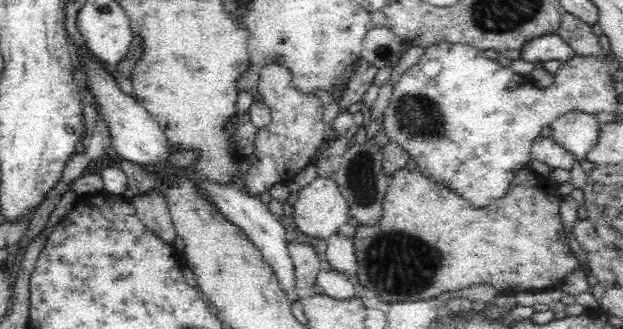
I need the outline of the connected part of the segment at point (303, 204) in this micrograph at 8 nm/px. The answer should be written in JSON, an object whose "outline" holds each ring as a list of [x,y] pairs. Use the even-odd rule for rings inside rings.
{"outline":[[[317,176],[299,192],[292,216],[300,232],[326,241],[340,234],[339,229],[350,215],[337,182],[328,176]]]}

